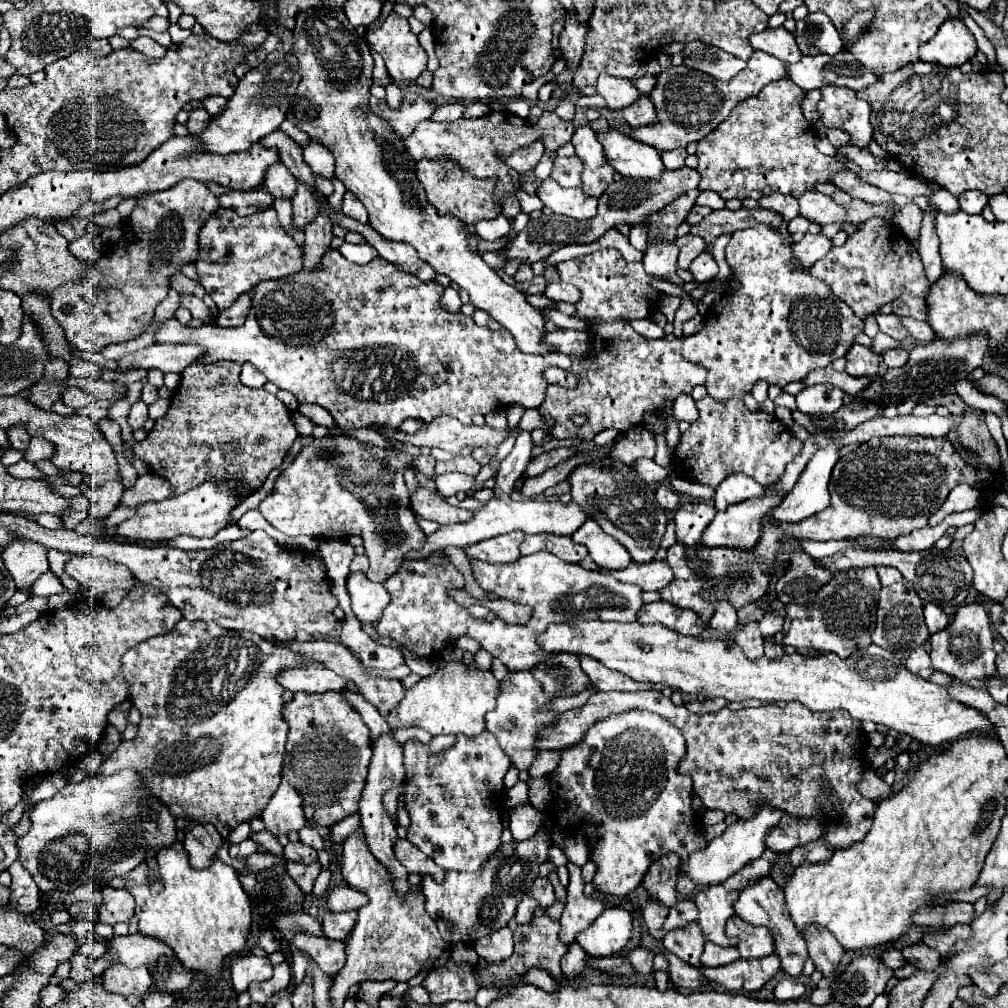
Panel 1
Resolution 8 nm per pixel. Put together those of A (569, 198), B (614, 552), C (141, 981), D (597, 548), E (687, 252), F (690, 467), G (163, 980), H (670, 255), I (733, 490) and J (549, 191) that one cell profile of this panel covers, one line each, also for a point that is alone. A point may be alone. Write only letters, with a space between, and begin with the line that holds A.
A J
B D
C
E
F
G
H
I

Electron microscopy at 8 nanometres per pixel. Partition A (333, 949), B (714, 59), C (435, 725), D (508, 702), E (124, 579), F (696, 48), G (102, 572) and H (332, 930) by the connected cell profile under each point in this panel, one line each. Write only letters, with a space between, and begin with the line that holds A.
A
B F
C
D
E G
H

